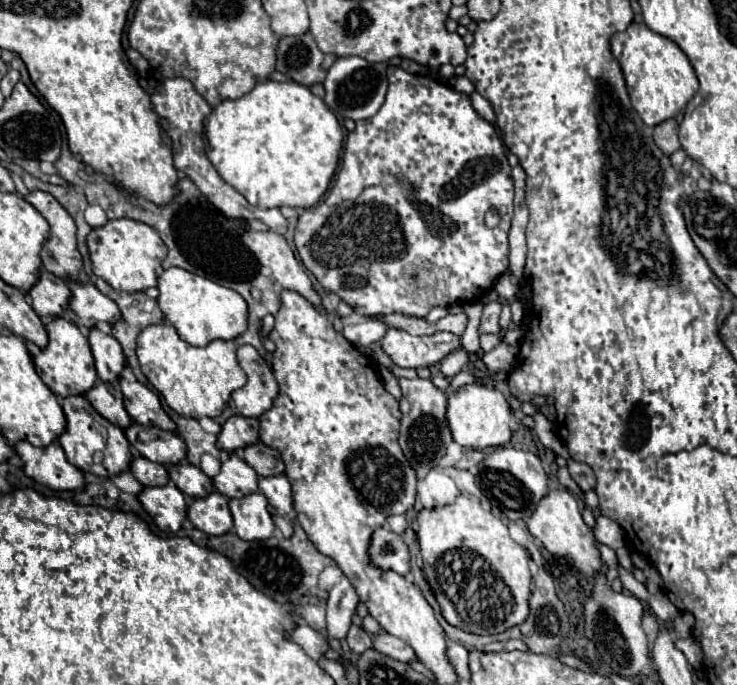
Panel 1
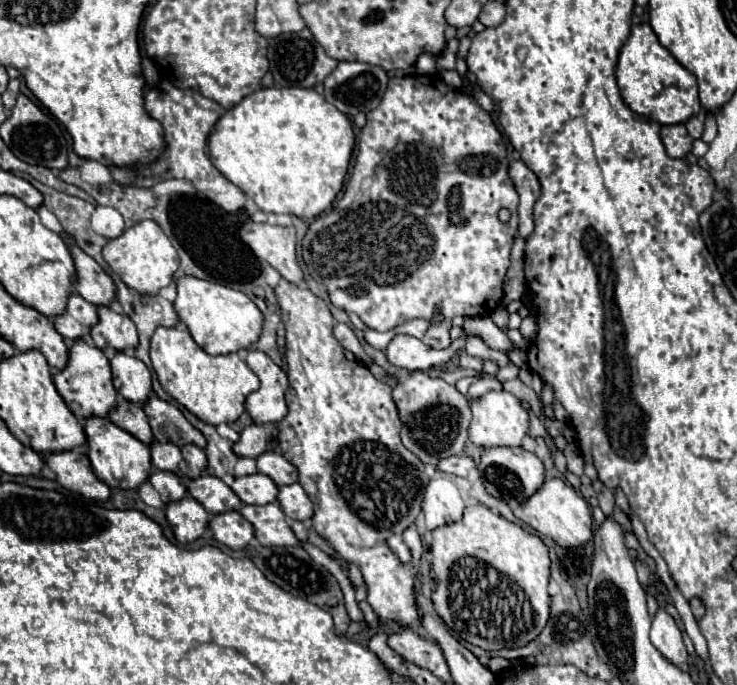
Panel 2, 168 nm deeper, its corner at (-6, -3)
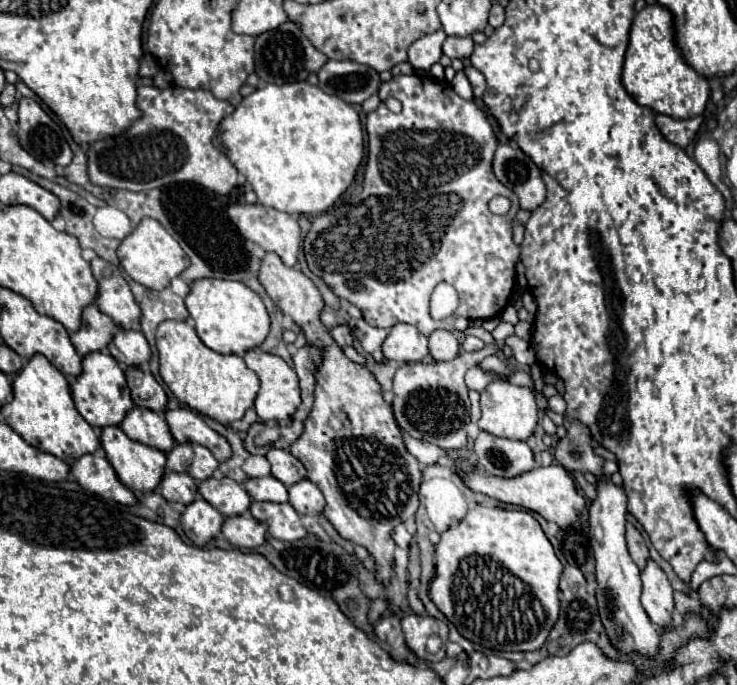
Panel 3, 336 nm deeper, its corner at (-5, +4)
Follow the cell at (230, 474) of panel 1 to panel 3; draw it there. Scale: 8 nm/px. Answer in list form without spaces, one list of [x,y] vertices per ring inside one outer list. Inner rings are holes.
[[[264,476],[264,478],[248,478],[244,482],[246,492],[250,494],[252,500],[264,500],[264,502],[288,502],[288,492],[286,486],[276,480],[274,476]]]

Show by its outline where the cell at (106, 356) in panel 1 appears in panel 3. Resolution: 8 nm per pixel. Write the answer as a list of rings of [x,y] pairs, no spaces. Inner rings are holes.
[[[130,366],[126,368],[126,382],[136,406],[148,408],[154,412],[166,410],[166,392],[150,372],[144,372],[138,366]]]

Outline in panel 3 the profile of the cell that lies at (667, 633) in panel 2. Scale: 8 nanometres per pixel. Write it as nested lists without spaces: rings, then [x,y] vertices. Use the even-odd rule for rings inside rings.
[[[650,560],[648,566],[642,570],[642,584],[642,606],[650,620],[658,626],[658,630],[664,630],[664,626],[672,626],[674,590],[668,576],[656,566],[654,560]]]

